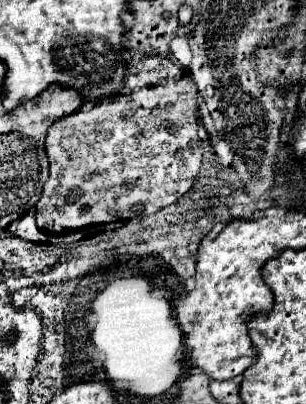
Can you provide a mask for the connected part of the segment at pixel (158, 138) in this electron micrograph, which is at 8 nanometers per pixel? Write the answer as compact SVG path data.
M154 55L154 57L146 57L144 63L132 65L132 95L118 95L114 99L102 101L100 107L92 109L92 111L78 111L72 113L60 121L56 121L46 135L44 147L46 147L46 155L50 161L50 177L42 189L42 195L36 203L36 225L38 229L50 233L50 235L68 235L74 233L78 229L84 229L88 225L102 225L102 223L114 223L114 221L124 221L124 219L132 219L138 215L152 215L156 211L160 211L162 207L178 201L186 191L192 189L194 179L198 175L200 163L202 163L202 141L198 137L198 127L200 127L200 117L198 117L198 103L196 103L196 87L192 83L192 77L188 71L180 69L178 65L174 65L170 59Z

